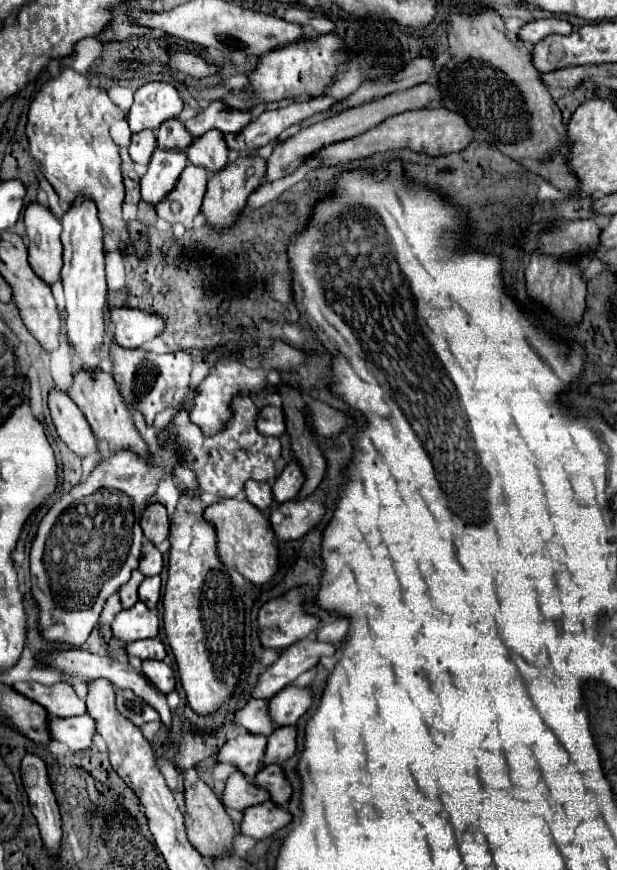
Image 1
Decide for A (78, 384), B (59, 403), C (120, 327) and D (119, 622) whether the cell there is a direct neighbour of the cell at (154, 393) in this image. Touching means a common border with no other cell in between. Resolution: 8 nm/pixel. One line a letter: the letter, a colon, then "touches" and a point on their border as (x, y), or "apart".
A: touches (118, 387)
B: apart
C: touches (125, 347)
D: apart

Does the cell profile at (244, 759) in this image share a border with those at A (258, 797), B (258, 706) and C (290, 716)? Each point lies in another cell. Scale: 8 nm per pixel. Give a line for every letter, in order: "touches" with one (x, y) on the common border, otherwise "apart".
A: touches (245, 775)
B: touches (254, 733)
C: apart

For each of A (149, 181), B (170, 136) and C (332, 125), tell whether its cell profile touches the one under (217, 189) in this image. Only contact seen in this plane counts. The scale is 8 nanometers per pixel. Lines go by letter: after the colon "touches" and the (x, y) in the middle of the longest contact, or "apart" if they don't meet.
A: apart
B: apart
C: touches (266, 169)

